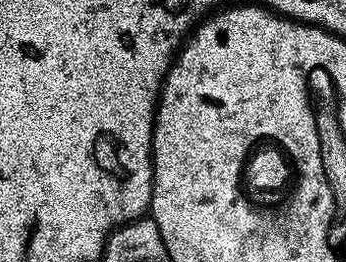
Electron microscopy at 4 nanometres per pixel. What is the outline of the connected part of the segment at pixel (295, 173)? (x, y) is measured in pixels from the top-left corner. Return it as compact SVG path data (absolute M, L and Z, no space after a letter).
M254 138L245 147L241 163L241 176L235 181L237 200L251 205L253 216L267 217L274 220L285 218L293 200L297 200L301 185L301 167L298 160L293 160L291 146L284 145L280 138Z

